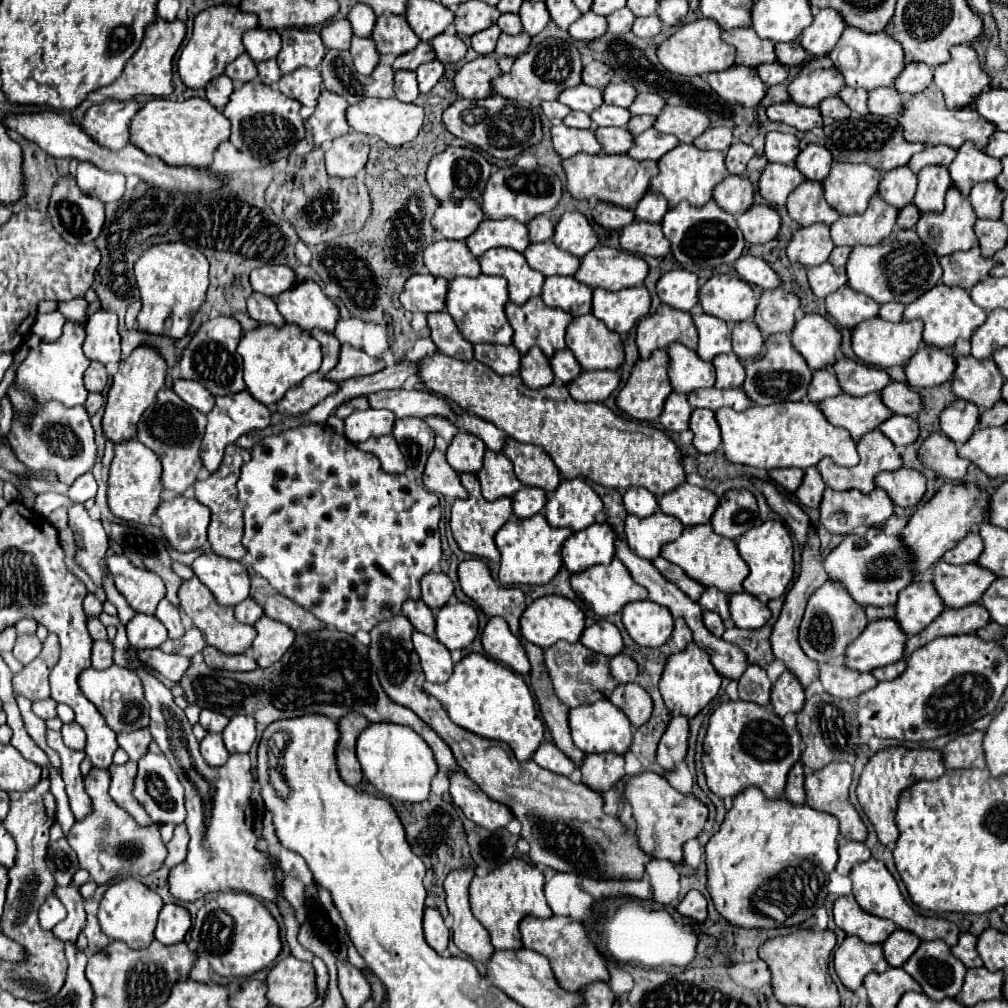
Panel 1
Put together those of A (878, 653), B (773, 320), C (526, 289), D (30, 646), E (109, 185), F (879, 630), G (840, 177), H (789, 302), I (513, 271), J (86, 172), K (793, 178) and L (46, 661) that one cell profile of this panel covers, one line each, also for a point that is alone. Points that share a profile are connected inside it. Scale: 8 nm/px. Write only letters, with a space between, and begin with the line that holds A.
A F
B H
C I
D
E J
G
K
L

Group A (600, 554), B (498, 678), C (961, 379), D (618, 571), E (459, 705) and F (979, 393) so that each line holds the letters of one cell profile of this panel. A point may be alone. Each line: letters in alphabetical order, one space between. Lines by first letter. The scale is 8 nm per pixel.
A
B E
C F
D

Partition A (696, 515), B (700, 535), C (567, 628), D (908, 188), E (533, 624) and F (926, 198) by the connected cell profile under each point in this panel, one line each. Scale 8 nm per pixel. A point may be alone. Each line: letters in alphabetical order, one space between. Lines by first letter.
A
B
C E
D
F

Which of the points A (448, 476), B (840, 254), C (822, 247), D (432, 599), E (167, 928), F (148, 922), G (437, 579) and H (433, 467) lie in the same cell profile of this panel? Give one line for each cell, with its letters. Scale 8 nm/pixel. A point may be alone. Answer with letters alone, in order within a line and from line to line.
A H
B
C
D G
E
F

